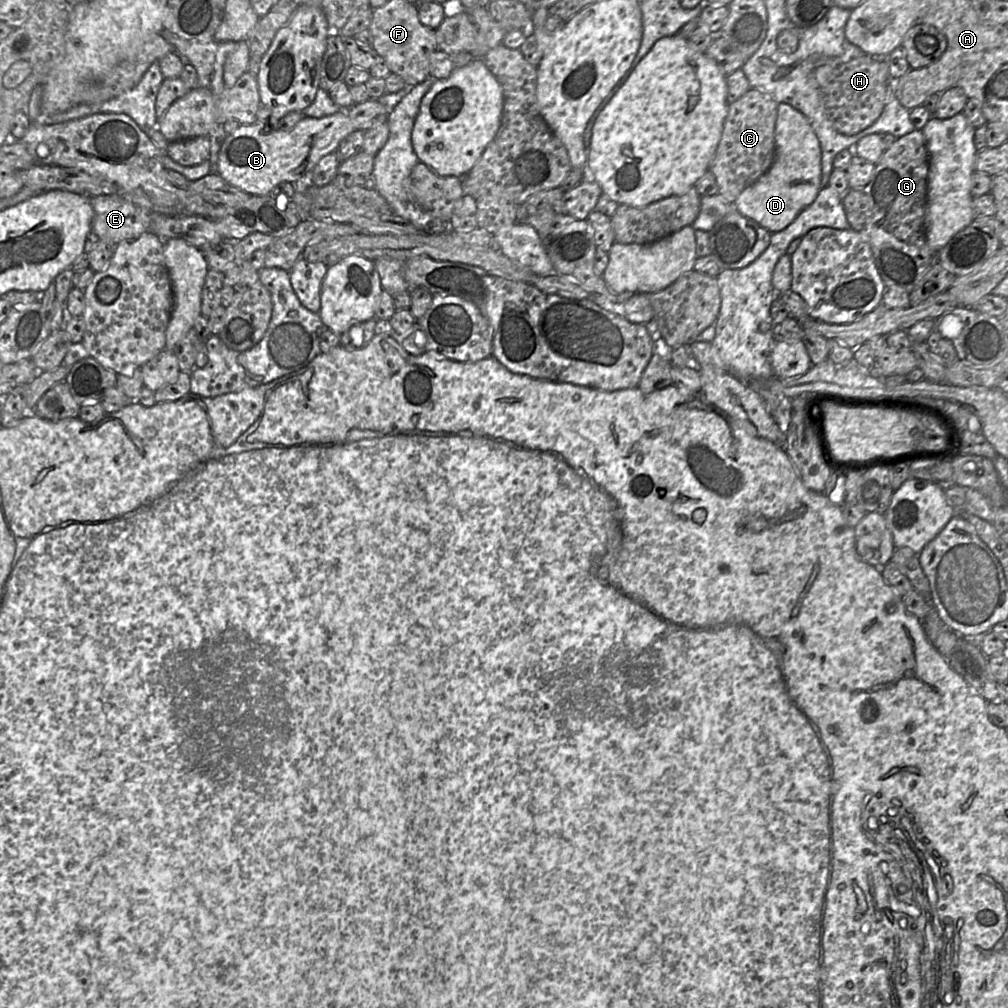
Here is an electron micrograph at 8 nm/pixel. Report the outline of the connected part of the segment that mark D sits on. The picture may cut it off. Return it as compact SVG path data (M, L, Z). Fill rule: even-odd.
M787 103L778 104L775 159L770 168L747 186L733 208L769 232L786 228L817 197L821 189L821 146L808 118Z

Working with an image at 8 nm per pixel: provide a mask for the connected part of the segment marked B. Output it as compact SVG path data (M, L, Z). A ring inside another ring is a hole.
M348 110L322 118L304 117L291 130L271 129L263 123L241 124L234 132L227 135L219 151L214 172L231 186L251 195L269 195L270 191L283 182L295 183L311 172L319 160L325 155L335 152L341 141L355 131L348 116Z

